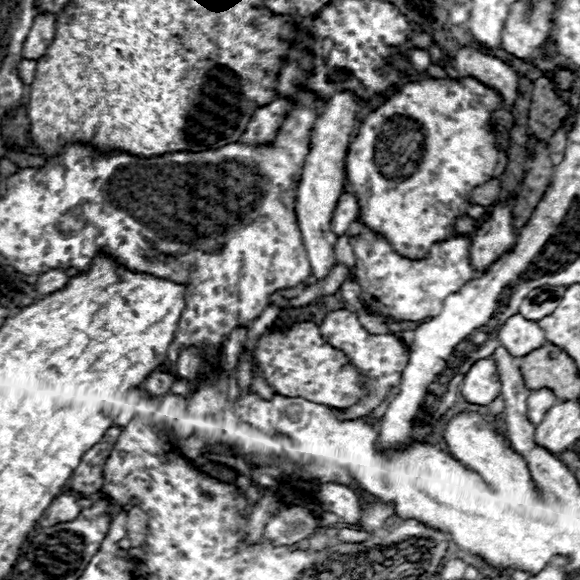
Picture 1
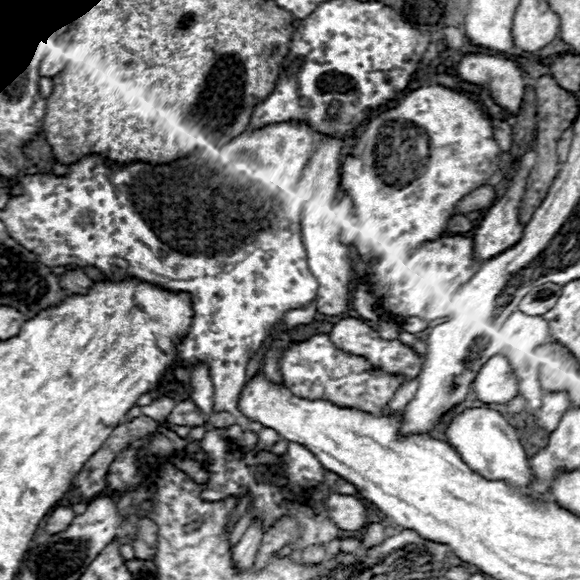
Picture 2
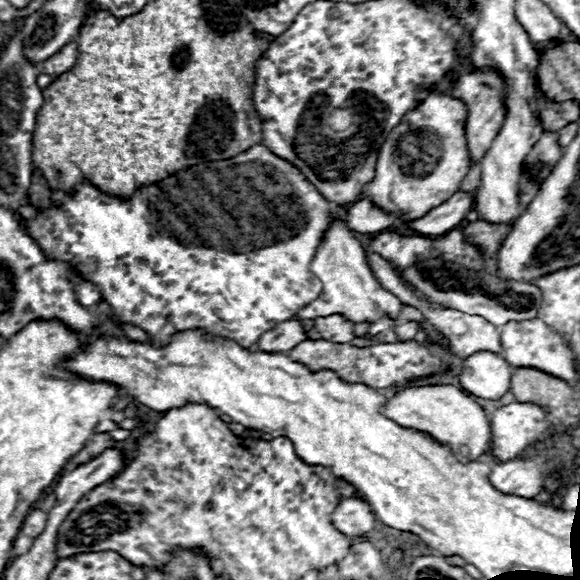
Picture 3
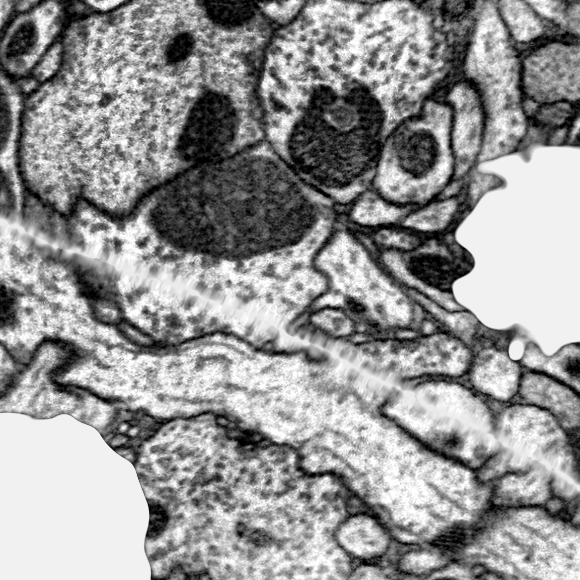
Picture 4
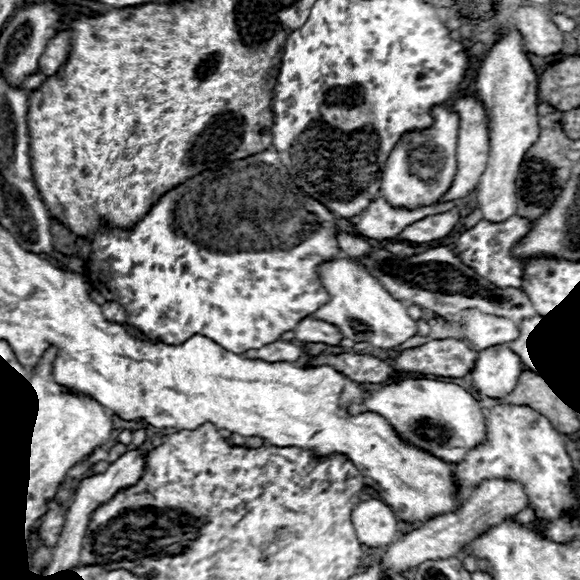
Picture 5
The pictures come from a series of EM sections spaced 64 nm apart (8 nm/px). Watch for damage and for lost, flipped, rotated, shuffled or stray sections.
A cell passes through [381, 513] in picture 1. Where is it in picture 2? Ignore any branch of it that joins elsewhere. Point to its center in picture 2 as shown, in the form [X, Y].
[374, 534]

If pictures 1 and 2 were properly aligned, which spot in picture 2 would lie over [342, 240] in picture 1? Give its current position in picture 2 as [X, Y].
[348, 252]

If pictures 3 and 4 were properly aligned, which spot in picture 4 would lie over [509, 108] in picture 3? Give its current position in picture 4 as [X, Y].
[497, 109]

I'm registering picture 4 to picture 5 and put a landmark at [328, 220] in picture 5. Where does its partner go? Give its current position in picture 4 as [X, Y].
[328, 210]

